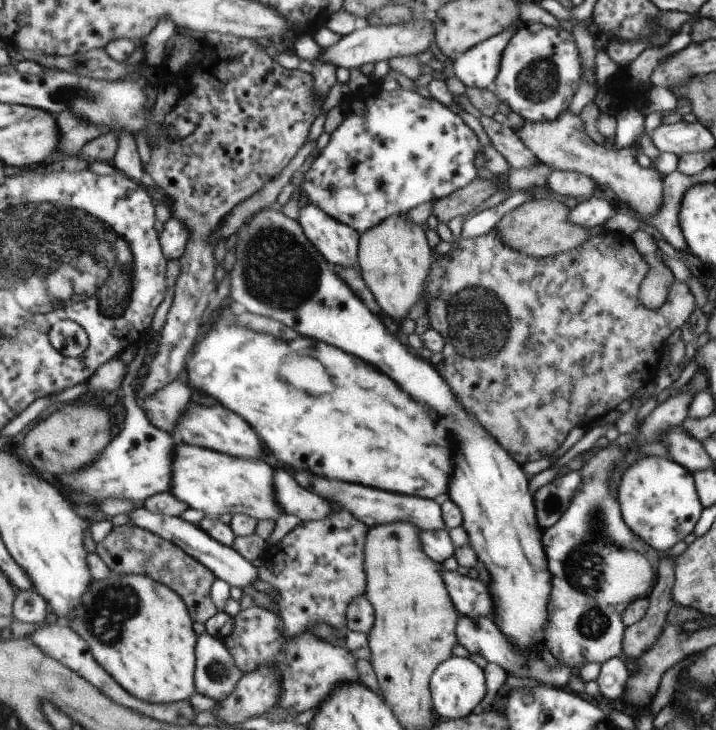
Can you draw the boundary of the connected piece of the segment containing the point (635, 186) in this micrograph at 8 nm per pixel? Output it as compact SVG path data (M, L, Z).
M565 112L553 122L537 124L523 121L521 128L514 132L538 162L547 164L552 170L573 171L591 178L599 188L609 188L617 196L620 207L635 212L639 218L655 216L661 208L661 175L651 166L639 166L634 158L635 151L631 148L612 150L593 142L583 131L578 116Z

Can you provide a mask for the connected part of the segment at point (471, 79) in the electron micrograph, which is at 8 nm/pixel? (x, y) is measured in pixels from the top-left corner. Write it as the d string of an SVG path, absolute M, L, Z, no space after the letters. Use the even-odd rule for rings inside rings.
M516 28L487 38L451 61L453 74L466 88L491 88L499 76L501 57Z

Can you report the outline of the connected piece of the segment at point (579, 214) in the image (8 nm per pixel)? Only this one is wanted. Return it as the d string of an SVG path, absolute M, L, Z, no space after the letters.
M591 196L578 201L577 206L570 210L569 219L575 226L587 229L593 226L603 227L615 211L616 206L611 206L605 199Z

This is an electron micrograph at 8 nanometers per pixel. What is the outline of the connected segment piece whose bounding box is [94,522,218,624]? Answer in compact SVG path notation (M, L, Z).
M131 522L113 527L107 538L96 544L94 552L112 572L145 574L172 588L181 595L181 598L184 598L189 614L195 622L205 624L211 616L217 614L217 604L212 599L212 586L217 580L216 574L213 574L204 563L193 558L188 551L153 531L135 526Z

